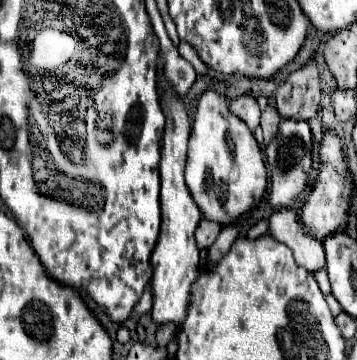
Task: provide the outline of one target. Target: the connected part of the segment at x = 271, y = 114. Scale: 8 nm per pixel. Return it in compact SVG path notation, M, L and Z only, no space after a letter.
M267 106L267 110L261 112L261 128L263 128L263 136L265 136L265 144L269 144L269 140L275 140L277 130L281 124L281 116L277 112L277 108Z

